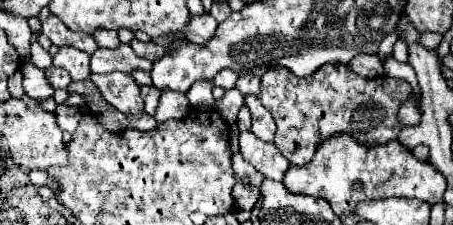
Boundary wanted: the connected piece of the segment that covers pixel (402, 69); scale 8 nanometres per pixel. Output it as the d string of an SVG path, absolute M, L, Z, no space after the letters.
M388 55L386 57L386 61L384 64L384 70L385 70L385 75L393 78L406 80L412 86L413 92L416 96L416 102L418 103L417 107L421 112L421 108L419 104L421 98L421 91L418 85L415 71L412 68L412 66L408 64L408 62L406 63L398 62L392 57L392 55Z

